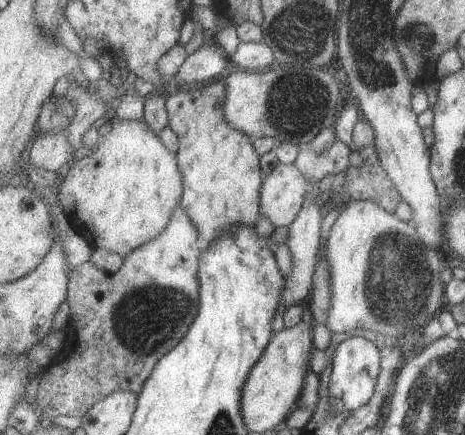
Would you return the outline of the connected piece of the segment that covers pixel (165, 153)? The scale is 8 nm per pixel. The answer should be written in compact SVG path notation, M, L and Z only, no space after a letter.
M112 116L111 121L112 130L102 137L99 147L81 160L74 159L64 171L65 181L61 185L59 199L77 232L89 241L91 247L127 257L167 231L185 195L185 176L179 167L179 155L165 145L147 120L125 121L119 116Z

